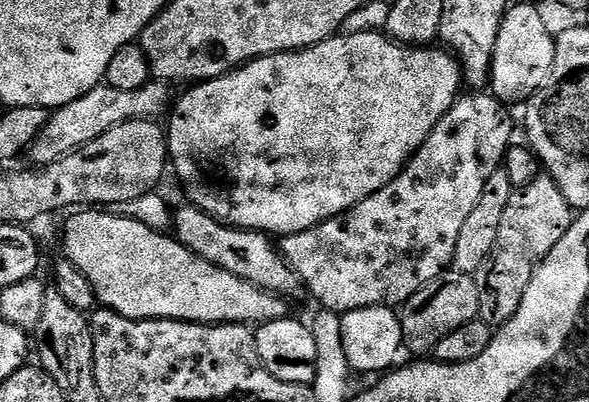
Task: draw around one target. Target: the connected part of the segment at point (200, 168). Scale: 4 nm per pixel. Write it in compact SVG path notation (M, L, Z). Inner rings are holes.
M382 31L342 33L328 38L324 43L313 45L310 49L299 49L297 53L274 53L270 57L256 57L236 69L231 69L222 77L213 77L210 81L187 88L190 90L179 101L177 98L169 114L168 157L172 162L173 172L175 169L182 180L183 191L190 196L187 197L189 204L200 207L217 221L234 225L237 229L256 229L267 235L308 231L308 227L316 227L320 222L336 215L349 213L353 205L392 183L392 179L398 177L414 152L428 139L438 120L453 107L460 96L458 88L463 88L463 85L462 67L458 64L458 58L445 48L399 45L393 37Z

